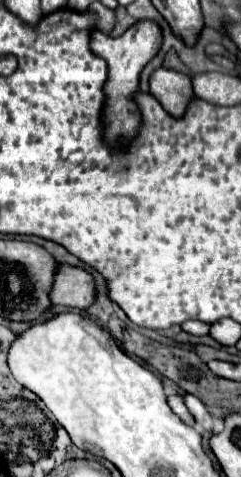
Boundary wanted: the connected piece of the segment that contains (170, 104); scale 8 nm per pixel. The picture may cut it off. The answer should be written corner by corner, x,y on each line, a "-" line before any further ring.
160,67
150,75
150,93
174,117
182,117
192,97
190,75

